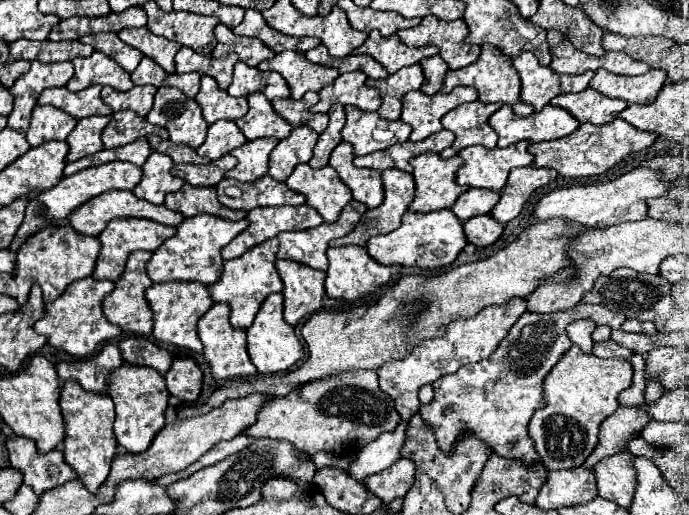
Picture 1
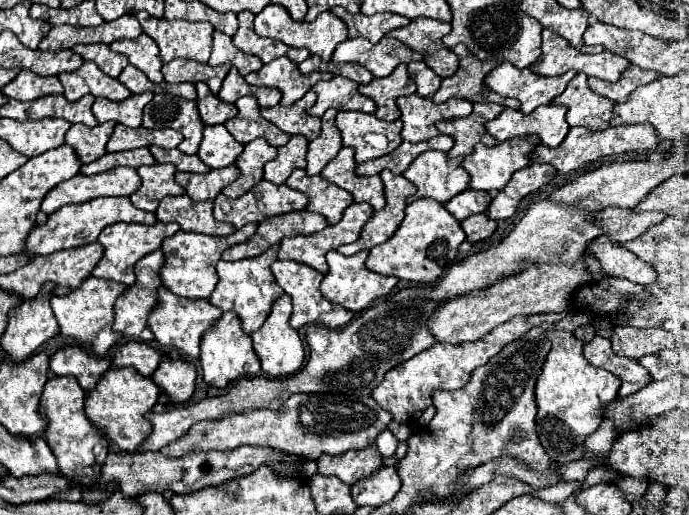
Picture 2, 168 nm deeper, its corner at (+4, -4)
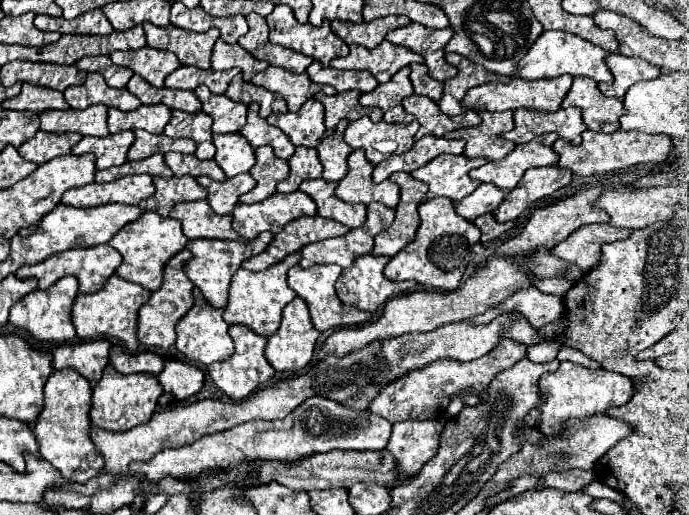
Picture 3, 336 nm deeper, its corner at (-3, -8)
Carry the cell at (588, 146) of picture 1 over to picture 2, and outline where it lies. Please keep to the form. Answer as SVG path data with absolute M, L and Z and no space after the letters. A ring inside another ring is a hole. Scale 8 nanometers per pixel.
M640 124L640 126L610 126L602 132L592 132L588 128L570 128L564 142L556 148L548 146L536 146L528 158L530 162L546 162L552 164L558 172L568 174L574 170L580 170L584 164L600 160L610 154L622 154L622 152L636 152L636 150L654 150L658 144L658 134L652 128L652 124Z

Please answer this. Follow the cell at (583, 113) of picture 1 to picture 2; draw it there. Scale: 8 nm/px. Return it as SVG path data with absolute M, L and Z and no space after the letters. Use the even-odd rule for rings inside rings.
M576 74L568 88L556 96L552 102L554 104L562 104L568 108L568 114L566 114L566 122L570 126L584 126L588 130L604 130L608 128L610 124L610 118L612 118L612 108L614 108L614 102L596 94L588 82L586 82L588 76L584 74Z

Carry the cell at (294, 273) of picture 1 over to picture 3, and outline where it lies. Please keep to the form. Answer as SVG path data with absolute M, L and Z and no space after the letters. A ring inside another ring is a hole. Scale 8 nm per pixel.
M319 264L319 266L313 266L313 268L301 268L301 266L293 266L287 274L287 282L289 286L297 292L297 296L301 296L307 306L309 306L309 312L311 312L311 320L313 320L313 326L319 330L319 332L325 332L329 328L341 328L341 326L355 326L355 324L363 324L371 318L369 312L363 312L363 310L355 310L355 308L349 308L345 306L337 294L335 294L335 282L341 274L341 268L335 266L335 264Z

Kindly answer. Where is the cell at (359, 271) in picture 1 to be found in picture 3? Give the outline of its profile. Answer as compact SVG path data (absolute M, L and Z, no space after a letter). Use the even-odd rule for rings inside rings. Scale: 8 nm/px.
M361 256L351 268L343 270L335 288L343 304L375 312L381 304L403 290L403 284L385 278L383 268L391 256Z

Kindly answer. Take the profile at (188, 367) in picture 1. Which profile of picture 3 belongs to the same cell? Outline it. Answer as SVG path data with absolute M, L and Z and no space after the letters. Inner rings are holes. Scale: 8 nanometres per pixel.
M167 360L157 378L163 390L177 400L185 400L203 388L203 372L197 366L181 360Z

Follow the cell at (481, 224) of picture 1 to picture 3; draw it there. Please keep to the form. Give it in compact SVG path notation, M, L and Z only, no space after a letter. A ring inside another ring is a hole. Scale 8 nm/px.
M483 214L483 216L477 216L473 220L473 224L481 230L481 242L489 242L497 236L501 236L503 232L507 232L509 228L513 228L513 222L505 222L505 224L499 224L495 220L493 214Z

